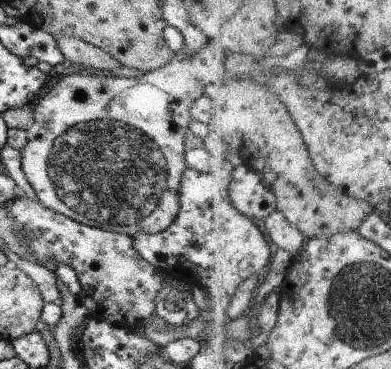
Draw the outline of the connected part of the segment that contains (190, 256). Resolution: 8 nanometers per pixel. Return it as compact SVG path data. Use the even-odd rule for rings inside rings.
M185 169L178 187L179 209L168 228L156 234L135 234L135 251L149 265L161 270L169 279L201 287L210 294L232 297L238 287L252 275L261 272L271 261L271 245L261 229L231 203L227 181L209 179L209 173Z

